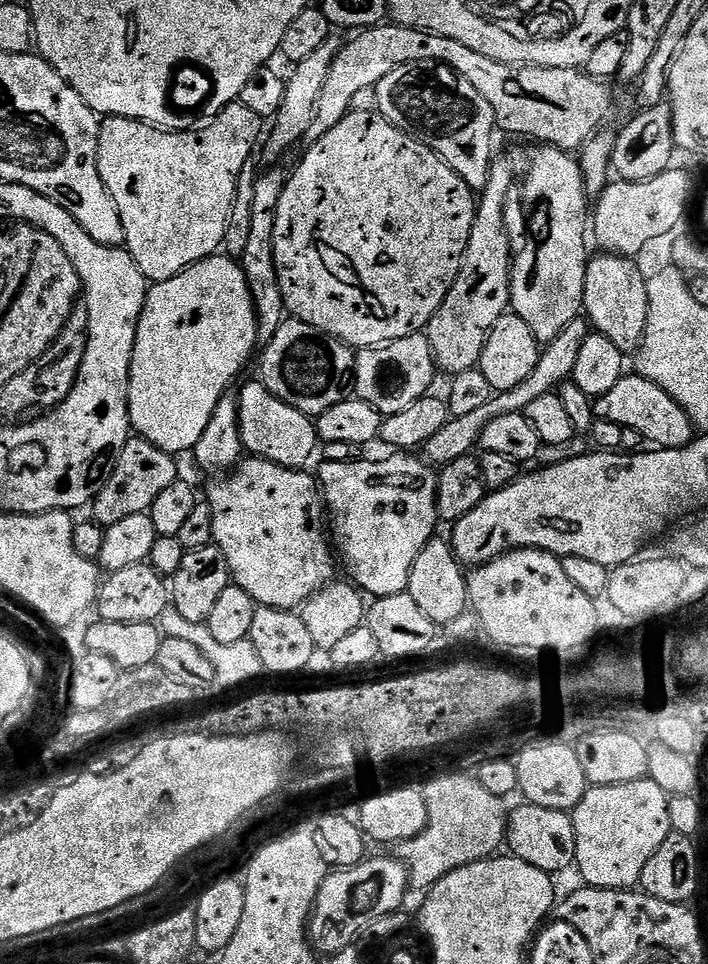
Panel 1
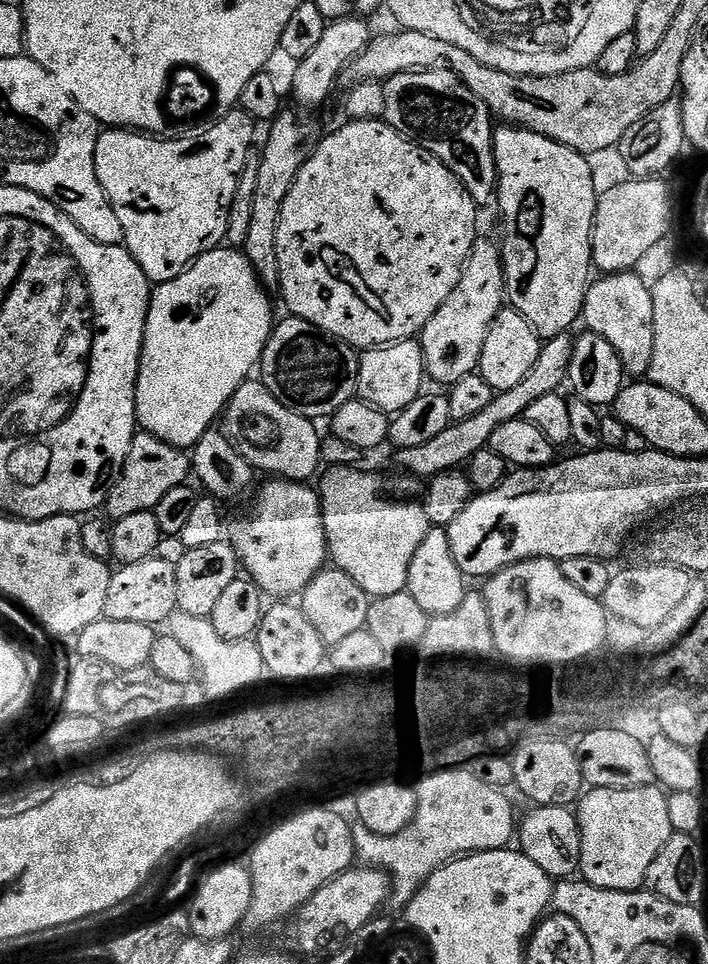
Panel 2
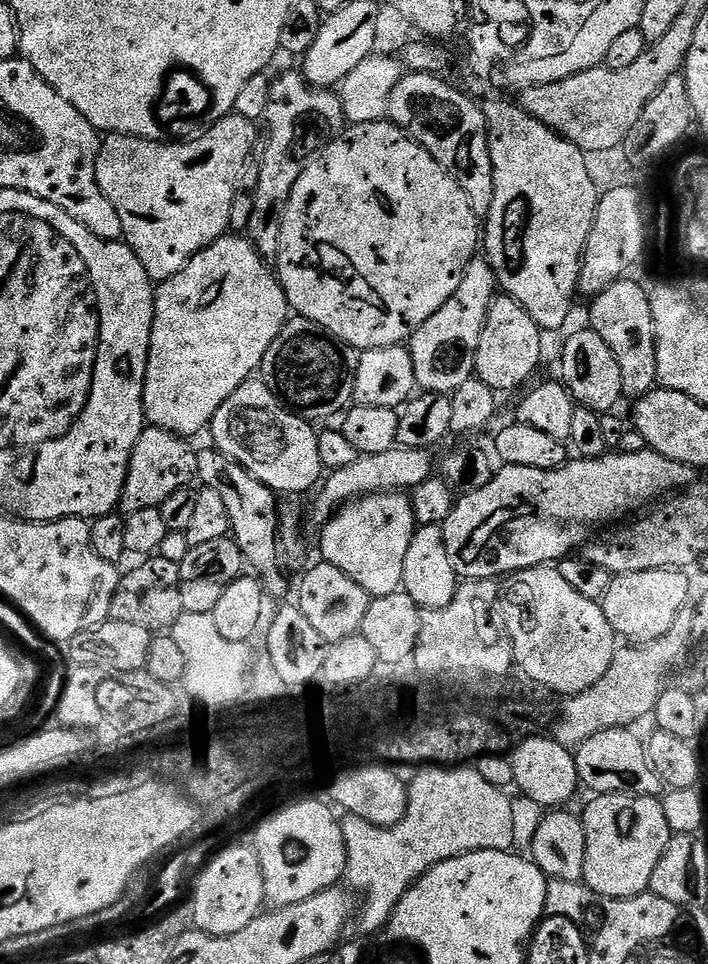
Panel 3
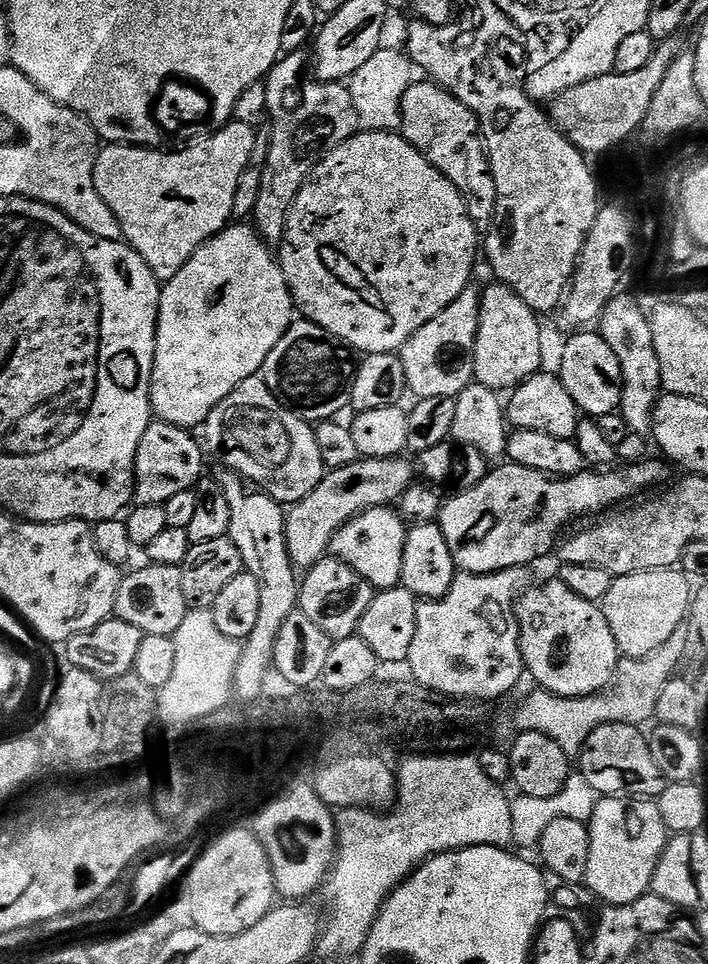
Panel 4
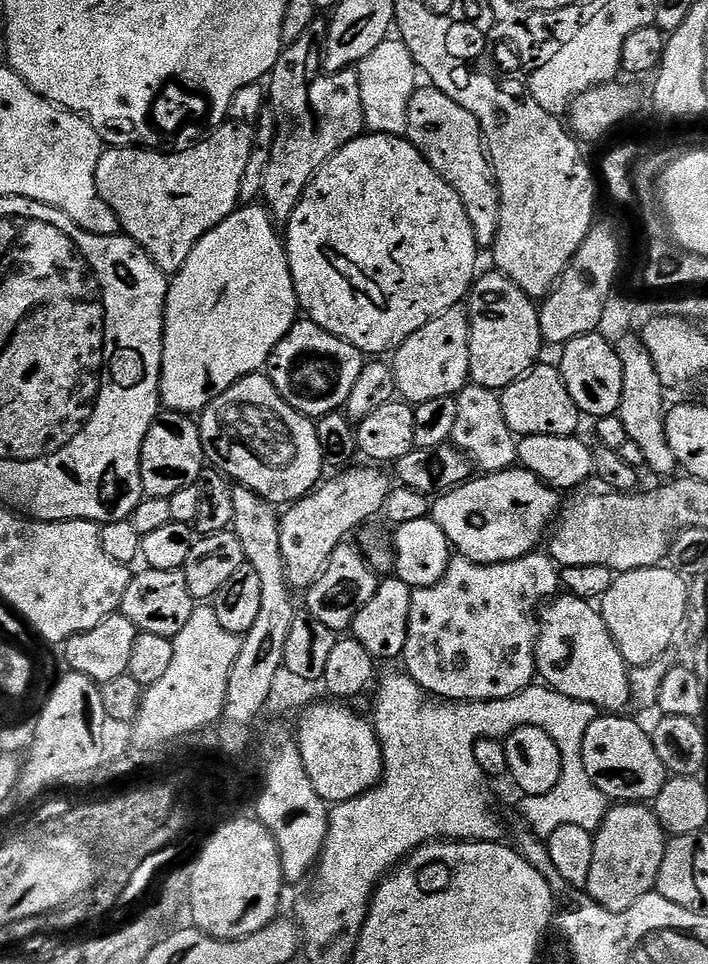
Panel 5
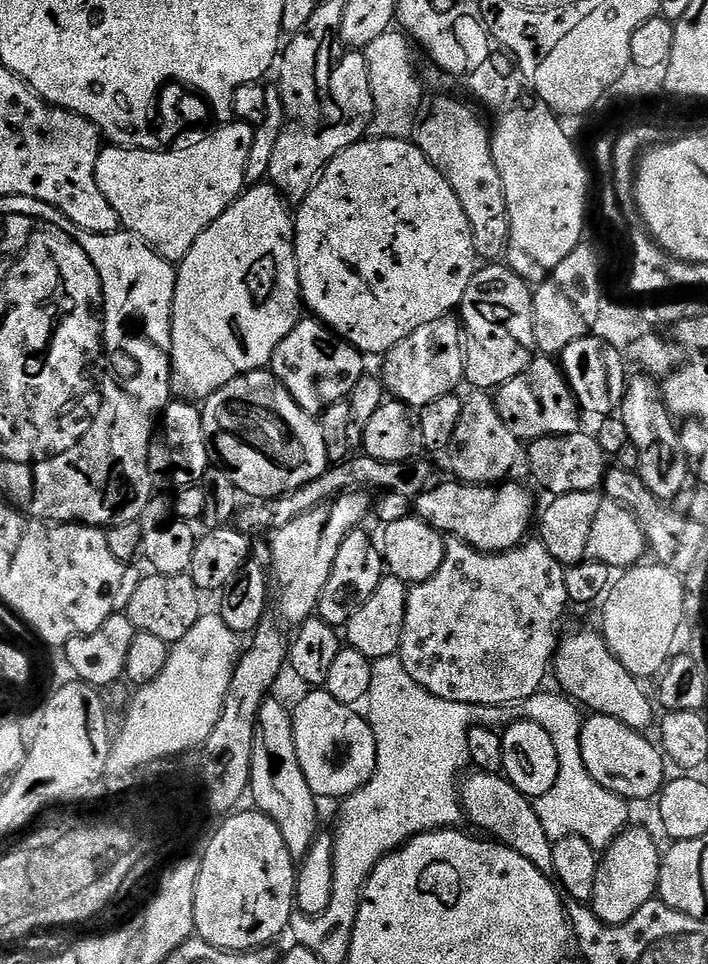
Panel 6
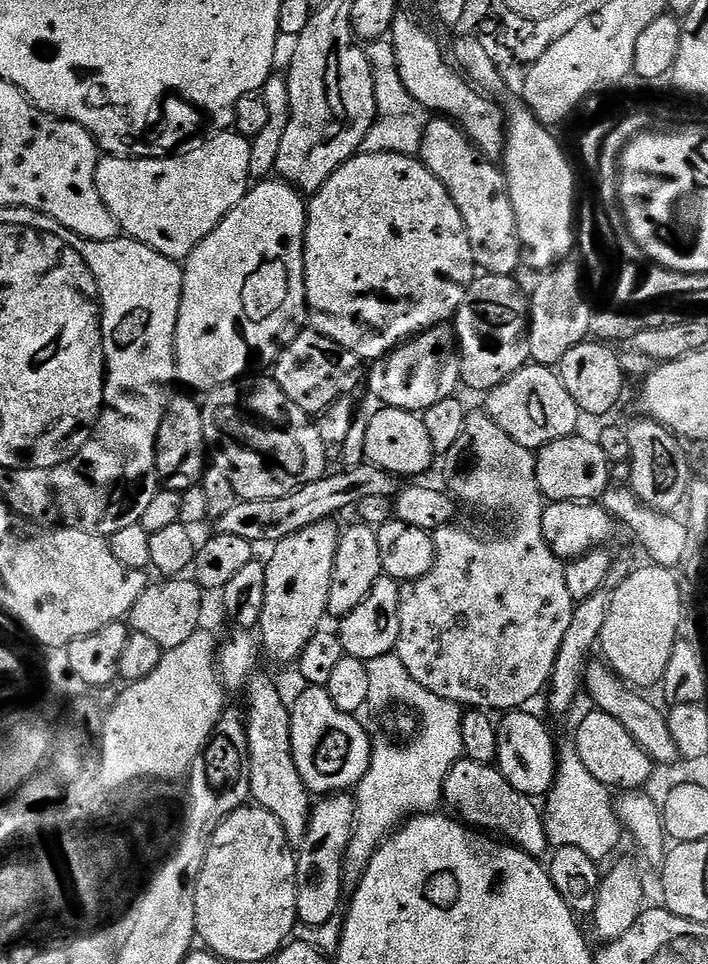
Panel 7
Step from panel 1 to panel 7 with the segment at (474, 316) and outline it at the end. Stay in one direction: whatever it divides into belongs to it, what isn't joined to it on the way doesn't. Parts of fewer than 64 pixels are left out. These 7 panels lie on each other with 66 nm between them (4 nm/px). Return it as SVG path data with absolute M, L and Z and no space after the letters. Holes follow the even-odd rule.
M447 323L437 324L435 328L428 328L420 335L411 337L392 349L387 356L375 361L366 376L366 388L373 392L381 401L381 405L390 408L401 408L422 414L434 402L442 402L442 398L453 395L461 387L460 354L456 343L455 331Z

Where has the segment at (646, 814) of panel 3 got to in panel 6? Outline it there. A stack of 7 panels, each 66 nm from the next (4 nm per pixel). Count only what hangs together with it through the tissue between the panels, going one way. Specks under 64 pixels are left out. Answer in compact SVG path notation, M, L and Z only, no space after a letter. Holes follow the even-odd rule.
M624 828L600 856L600 869L598 878L594 878L594 894L590 901L592 913L604 924L621 924L634 918L634 914L657 895L661 855L661 845L656 845L655 838L646 829Z

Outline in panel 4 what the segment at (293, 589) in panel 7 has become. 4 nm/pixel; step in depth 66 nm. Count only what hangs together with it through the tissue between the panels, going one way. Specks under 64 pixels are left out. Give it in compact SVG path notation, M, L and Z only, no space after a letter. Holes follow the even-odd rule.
M403 455L390 458L361 458L350 466L325 471L322 482L286 512L286 542L289 557L300 570L313 568L329 555L334 534L346 522L371 508L392 506L417 479L418 472Z

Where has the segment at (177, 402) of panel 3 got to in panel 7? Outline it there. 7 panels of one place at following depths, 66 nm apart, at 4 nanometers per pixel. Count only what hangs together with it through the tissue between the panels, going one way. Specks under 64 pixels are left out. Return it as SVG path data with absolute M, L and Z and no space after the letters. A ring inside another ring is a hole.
M283 178L272 179L257 179L245 192L244 197L216 223L216 229L200 241L195 250L183 261L182 302L178 306L178 326L176 327L176 380L188 387L185 389L211 390L241 379L247 373L244 371L251 366L252 359L262 355L263 352L270 351L272 347L275 349L276 339L308 308L308 295L304 281L304 231L308 221L308 206L305 197L289 181Z

